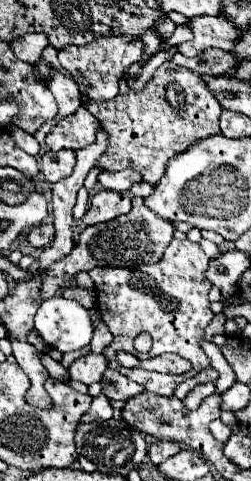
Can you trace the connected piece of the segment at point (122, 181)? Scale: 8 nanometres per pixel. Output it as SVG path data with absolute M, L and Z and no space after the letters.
M120 170L120 172L100 172L98 174L98 182L108 188L108 190L114 190L114 192L128 192L130 186L134 182L140 182L142 176L138 172L132 172L132 170Z

